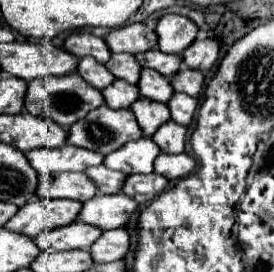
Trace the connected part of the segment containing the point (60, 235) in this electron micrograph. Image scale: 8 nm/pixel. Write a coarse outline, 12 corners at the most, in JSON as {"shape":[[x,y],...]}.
{"shape":[[76,221],[38,235],[42,251],[90,249],[102,231]]}

